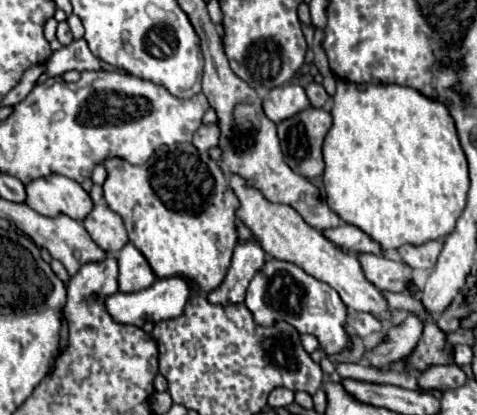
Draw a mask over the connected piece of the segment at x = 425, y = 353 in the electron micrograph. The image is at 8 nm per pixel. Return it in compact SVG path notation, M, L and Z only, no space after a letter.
M424 322L424 334L416 346L416 350L404 360L408 368L426 370L432 364L452 364L452 350L446 348L446 334L434 324Z

